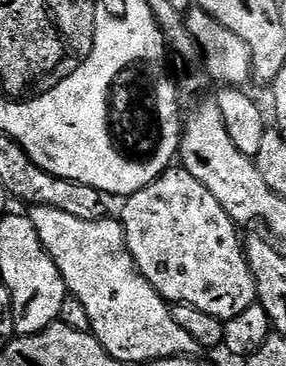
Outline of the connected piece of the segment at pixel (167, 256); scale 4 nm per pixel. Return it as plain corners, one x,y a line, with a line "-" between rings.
180,166
170,167
151,186
139,190
128,197
119,213
119,219
125,231
127,250
135,262
135,266
151,282
151,286
170,305
186,304
195,306
195,310
203,310
203,314
211,314
222,322
235,318
235,314
243,314
247,306
257,299
257,287
253,275
245,261
245,249
242,241
237,241
238,225
215,202
215,197
207,191
187,170

